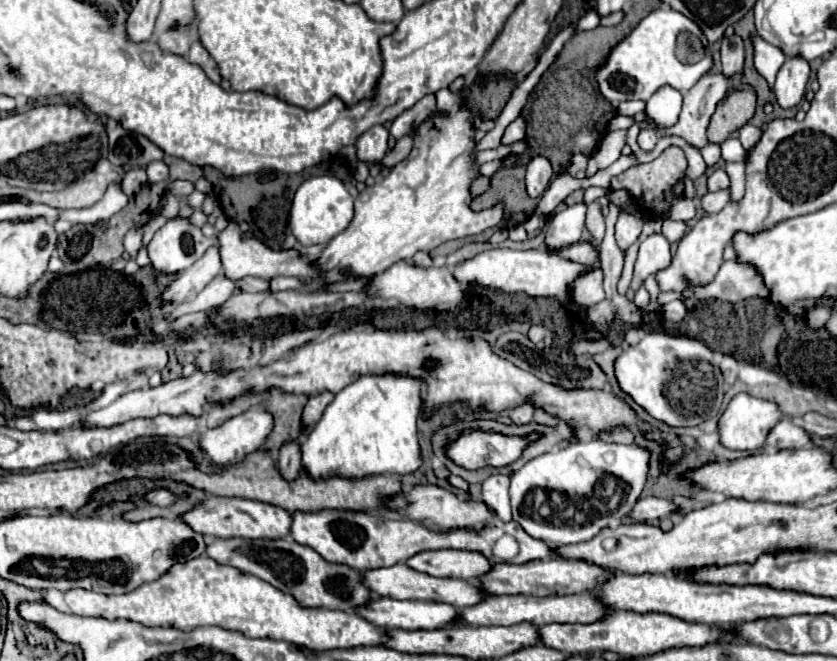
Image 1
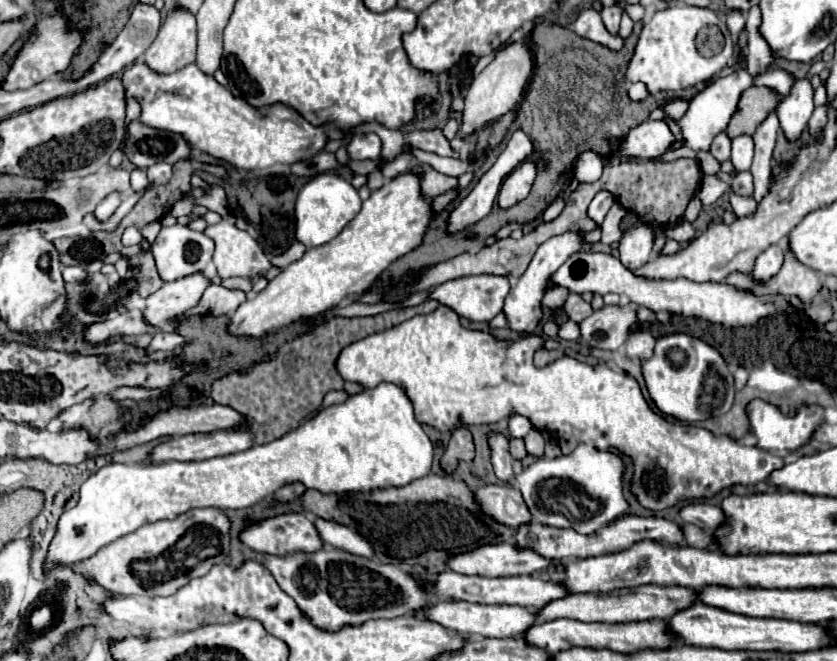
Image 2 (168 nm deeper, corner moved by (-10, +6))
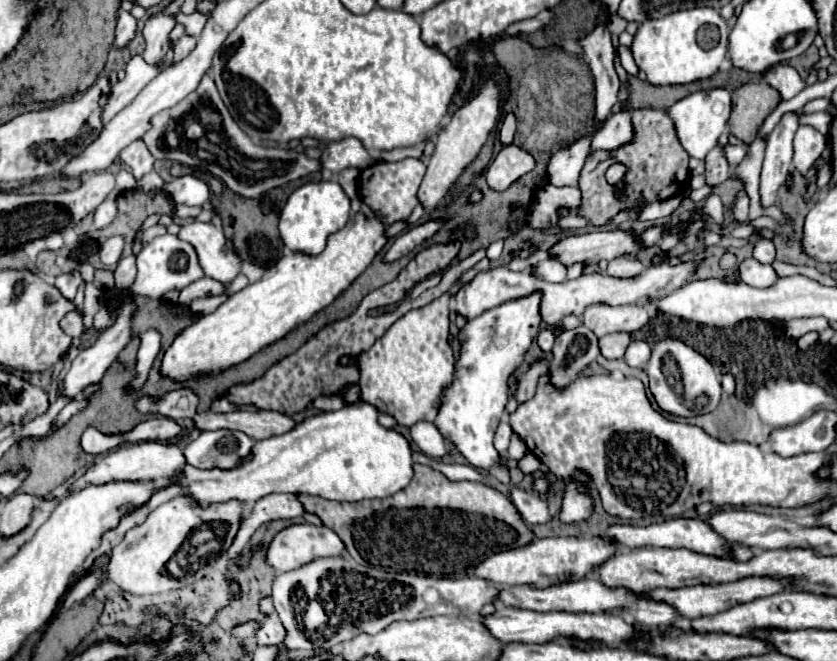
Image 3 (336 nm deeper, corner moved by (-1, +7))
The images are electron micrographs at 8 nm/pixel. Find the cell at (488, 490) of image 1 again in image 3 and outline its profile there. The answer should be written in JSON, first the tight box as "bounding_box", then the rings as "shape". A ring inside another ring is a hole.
{"bounding_box":[433,295,539,469],"shape":[[[529,295],[469,319],[457,333],[459,353],[453,381],[441,391],[439,411],[433,425],[473,467],[489,469],[499,459],[499,453],[493,447],[493,435],[509,401],[509,377],[523,365],[525,353],[537,337],[539,327],[539,295]]]}

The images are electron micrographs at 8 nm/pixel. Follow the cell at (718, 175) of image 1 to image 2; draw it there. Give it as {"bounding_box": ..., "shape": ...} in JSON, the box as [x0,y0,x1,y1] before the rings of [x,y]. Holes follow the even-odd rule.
{"bounding_box":[732,172,752,194],"shape":[[[736,172],[736,176],[732,178],[732,192],[752,194],[752,174],[750,172]]]}

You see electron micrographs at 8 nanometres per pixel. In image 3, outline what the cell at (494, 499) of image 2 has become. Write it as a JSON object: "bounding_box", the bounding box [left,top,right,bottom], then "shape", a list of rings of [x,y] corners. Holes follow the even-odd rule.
{"bounding_box":[511,489,551,525],"shape":[[[513,489],[511,491],[511,499],[513,503],[517,505],[519,513],[523,515],[523,519],[529,523],[529,525],[535,525],[535,523],[549,523],[551,521],[551,509],[549,509],[549,503],[529,491],[523,491],[523,489]]]}

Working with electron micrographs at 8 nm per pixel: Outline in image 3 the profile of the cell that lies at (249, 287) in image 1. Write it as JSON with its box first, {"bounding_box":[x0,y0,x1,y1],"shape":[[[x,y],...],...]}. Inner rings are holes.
{"bounding_box":[179,277,223,307],"shape":[[[203,277],[195,283],[191,283],[189,287],[185,287],[181,293],[179,293],[179,305],[183,307],[189,307],[193,299],[199,299],[199,297],[211,297],[211,295],[221,295],[223,293],[223,285],[215,279],[209,279],[209,277]]]}

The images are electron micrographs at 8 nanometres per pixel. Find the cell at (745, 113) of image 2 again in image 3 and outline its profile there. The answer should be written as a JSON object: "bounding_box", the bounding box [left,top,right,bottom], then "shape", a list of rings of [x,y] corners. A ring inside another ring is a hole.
{"bounding_box":[729,83,781,143],"shape":[[[747,83],[743,87],[739,87],[733,93],[733,111],[731,111],[731,119],[729,119],[729,129],[731,133],[745,143],[753,143],[765,117],[781,103],[781,95],[777,89],[773,89],[767,83]]]}

